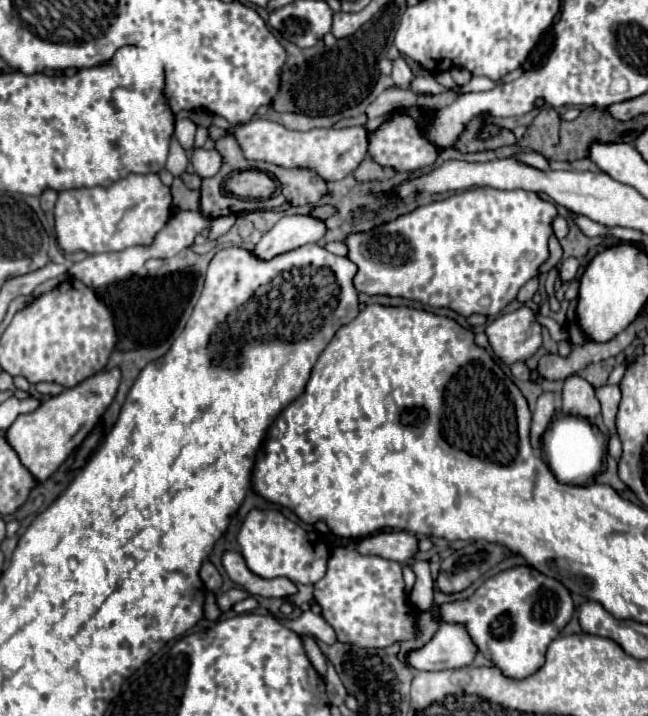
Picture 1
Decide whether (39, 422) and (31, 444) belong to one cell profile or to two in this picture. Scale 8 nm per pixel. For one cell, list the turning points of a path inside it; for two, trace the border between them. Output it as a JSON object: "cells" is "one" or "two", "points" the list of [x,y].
{"cells":"one","points":[[27,429]]}

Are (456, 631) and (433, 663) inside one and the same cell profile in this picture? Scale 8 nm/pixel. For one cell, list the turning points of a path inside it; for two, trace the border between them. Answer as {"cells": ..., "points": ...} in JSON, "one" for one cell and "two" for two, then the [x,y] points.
{"cells":"one","points":[[435,643]]}

